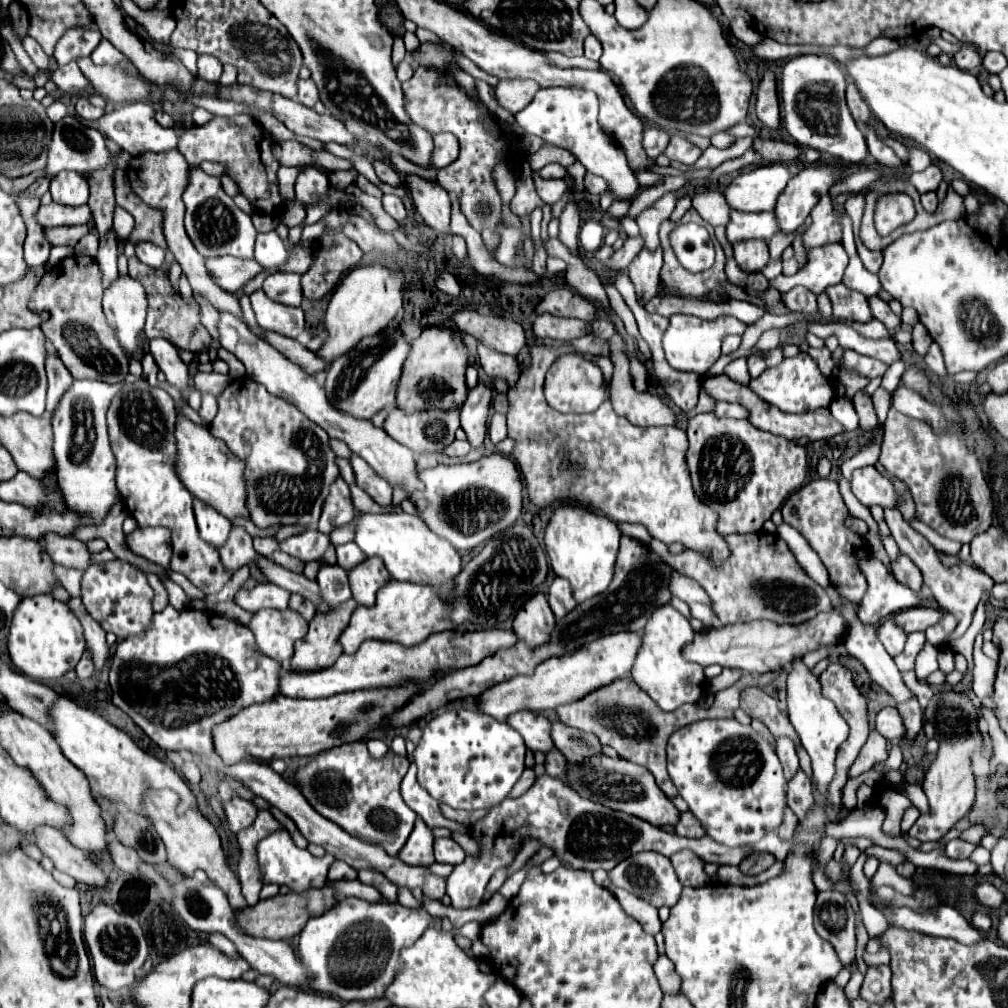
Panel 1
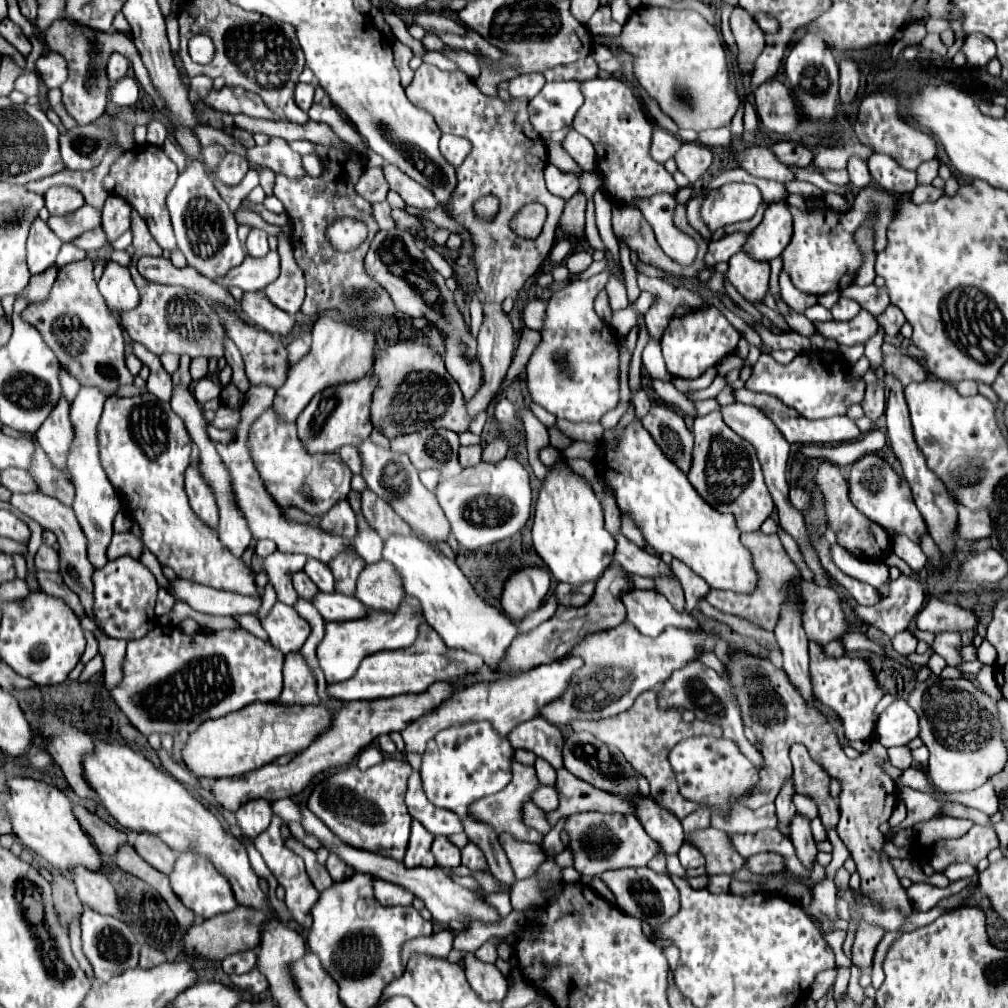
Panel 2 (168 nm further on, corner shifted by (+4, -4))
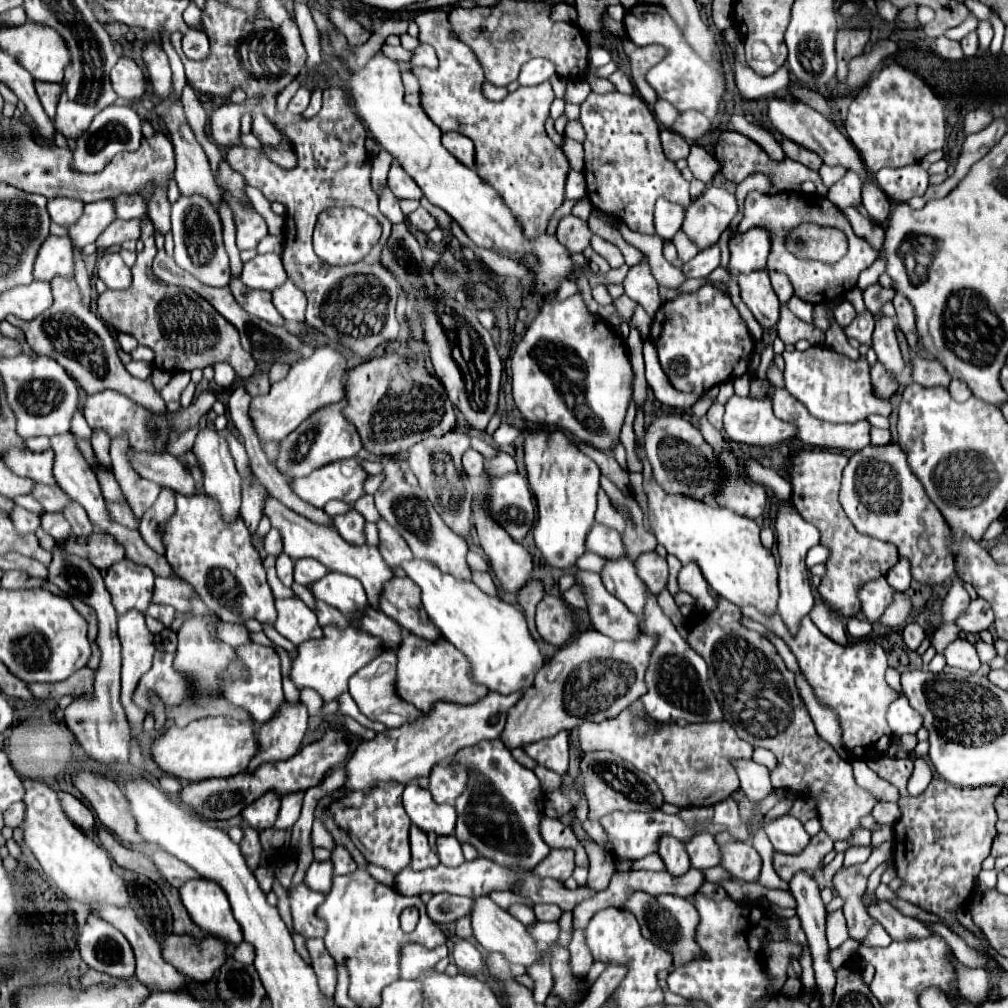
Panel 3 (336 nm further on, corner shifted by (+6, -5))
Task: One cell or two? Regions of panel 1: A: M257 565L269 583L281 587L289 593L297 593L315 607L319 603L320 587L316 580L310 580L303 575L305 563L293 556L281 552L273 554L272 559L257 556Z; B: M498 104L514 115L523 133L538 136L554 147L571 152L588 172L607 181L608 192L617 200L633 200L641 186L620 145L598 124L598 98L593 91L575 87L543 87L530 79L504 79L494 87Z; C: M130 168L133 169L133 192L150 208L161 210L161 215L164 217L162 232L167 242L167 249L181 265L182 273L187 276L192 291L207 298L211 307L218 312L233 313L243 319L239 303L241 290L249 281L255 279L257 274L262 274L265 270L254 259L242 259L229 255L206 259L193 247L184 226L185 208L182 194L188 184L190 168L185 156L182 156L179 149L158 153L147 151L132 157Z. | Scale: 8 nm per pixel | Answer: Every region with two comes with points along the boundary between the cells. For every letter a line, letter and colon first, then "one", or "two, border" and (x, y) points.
A: two, border (271, 560), (291, 571), (302, 574)
B: two, border (540, 88), (524, 107), (513, 114)
C: two, border (206, 259), (206, 270), (212, 280), (227, 291), (239, 294)

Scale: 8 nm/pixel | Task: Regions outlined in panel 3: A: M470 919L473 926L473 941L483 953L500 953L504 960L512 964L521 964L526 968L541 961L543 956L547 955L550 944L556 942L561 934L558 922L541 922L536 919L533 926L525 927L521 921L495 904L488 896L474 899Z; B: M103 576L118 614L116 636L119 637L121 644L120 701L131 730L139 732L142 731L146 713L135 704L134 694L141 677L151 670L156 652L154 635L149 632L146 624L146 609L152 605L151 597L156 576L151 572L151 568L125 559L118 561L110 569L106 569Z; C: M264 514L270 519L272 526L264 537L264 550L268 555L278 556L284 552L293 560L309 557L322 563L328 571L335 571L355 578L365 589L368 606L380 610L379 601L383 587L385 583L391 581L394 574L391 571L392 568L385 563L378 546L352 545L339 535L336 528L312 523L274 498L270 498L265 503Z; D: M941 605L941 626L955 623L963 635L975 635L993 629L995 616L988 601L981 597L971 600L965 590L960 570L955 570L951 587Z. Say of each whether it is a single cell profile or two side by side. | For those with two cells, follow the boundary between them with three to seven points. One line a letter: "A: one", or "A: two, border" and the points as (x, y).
A: two, border (527, 927), (528, 933), (533, 938), (537, 948), (544, 955)
B: two, border (118, 614), (125, 612), (129, 608), (136, 608), (145, 614)
C: two, border (272, 527), (274, 526), (281, 535), (283, 551)
D: two, border (972, 600), (956, 618), (956, 623)

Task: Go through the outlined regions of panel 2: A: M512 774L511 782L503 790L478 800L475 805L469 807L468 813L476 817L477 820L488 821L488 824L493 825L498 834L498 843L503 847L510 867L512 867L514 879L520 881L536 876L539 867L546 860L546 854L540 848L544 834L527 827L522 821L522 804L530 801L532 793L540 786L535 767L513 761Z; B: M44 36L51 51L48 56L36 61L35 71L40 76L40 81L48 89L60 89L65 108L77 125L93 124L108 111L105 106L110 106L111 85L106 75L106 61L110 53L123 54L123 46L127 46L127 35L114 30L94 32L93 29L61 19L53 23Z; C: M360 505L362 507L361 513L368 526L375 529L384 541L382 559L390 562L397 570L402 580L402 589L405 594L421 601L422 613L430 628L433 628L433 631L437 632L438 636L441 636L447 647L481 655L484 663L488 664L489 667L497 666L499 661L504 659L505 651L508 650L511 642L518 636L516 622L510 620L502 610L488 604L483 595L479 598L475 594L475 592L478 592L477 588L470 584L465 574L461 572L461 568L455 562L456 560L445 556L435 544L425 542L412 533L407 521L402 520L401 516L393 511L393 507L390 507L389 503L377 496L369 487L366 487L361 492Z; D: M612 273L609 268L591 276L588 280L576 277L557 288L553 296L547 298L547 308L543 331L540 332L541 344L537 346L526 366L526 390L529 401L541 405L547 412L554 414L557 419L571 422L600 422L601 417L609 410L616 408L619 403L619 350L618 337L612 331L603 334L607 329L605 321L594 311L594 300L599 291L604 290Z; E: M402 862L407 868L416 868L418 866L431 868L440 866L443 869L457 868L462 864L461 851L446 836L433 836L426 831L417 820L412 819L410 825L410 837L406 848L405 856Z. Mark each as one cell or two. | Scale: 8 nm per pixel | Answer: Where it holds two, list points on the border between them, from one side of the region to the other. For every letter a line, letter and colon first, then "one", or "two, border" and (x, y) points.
A: two, border (499, 835), (502, 831), (509, 831), (519, 840), (539, 845)
B: two, border (51, 50), (55, 50), (67, 64), (68, 75), (60, 88)
C: two, border (411, 533), (392, 532), (384, 541)
D: one
E: two, border (434, 836), (431, 842), (431, 852), (436, 864)

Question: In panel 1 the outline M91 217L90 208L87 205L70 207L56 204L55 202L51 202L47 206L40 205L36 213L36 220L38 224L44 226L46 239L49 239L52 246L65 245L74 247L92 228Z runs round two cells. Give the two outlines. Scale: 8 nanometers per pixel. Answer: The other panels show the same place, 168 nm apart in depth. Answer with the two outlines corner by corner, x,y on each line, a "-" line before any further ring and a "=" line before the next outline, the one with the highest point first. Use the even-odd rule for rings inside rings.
51,202
47,206
40,205
36,213
38,224
44,229
58,226
88,225
91,224
91,211
89,206
65,206
=
91,224
51,227
45,229
45,235
52,246
65,245
74,247
83,236
89,233
91,228

